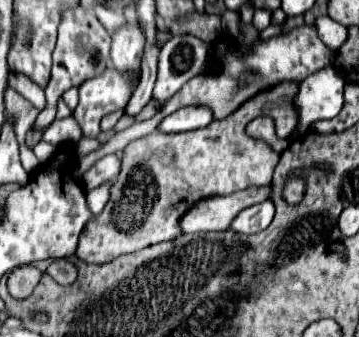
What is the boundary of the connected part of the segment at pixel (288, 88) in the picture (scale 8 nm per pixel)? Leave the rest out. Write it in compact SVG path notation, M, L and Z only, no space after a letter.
M283 82L247 100L229 118L211 122L199 130L181 134L153 132L129 142L123 150L121 172L111 184L109 202L103 212L83 228L75 252L77 258L91 264L105 264L115 256L141 250L155 242L173 240L181 232L179 218L201 198L225 196L249 186L269 186L279 154L273 152L267 142L251 138L247 124L259 116L269 116L275 122L275 134L279 138L291 136L297 126L297 112L293 108L297 86L299 84Z

